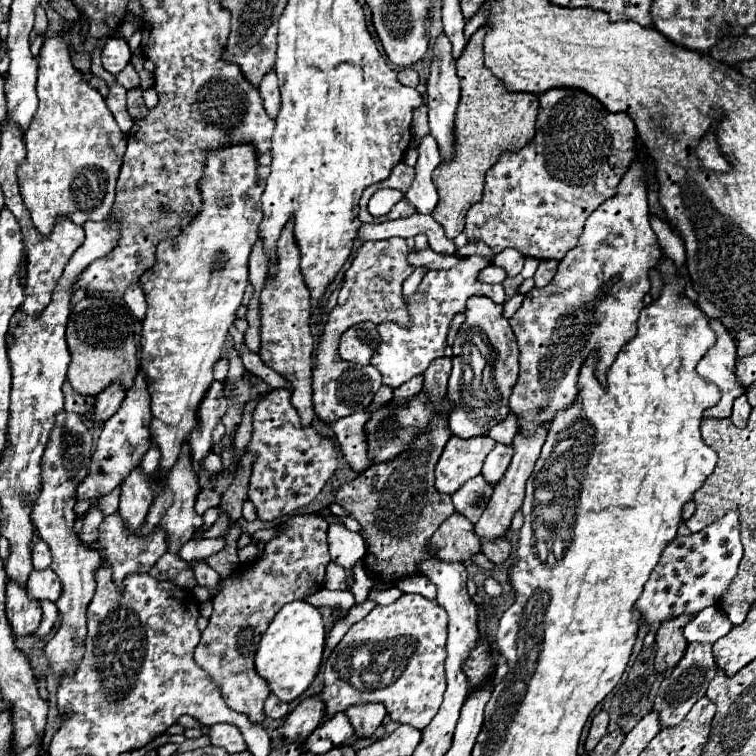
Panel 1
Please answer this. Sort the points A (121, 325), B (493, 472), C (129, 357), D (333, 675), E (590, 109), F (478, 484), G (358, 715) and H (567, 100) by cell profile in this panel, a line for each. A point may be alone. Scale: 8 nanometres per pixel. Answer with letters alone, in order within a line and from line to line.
A C
B
D
E H
F
G

